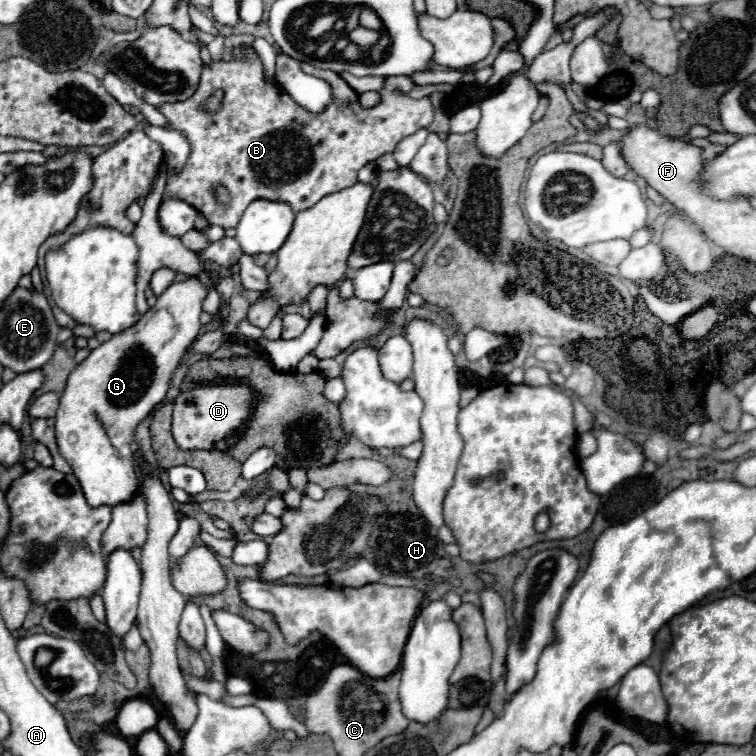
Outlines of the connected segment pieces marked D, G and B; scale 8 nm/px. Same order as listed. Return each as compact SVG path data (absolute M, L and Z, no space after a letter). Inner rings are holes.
M218 382L206 386L194 386L188 392L182 392L174 400L174 422L172 434L180 448L184 450L210 450L214 440L222 440L244 428L252 410L252 390L240 382Z
M190 278L186 282L170 284L168 290L158 296L154 308L150 308L136 326L114 334L108 342L102 342L90 356L78 364L66 384L66 390L60 398L60 408L56 412L56 440L62 456L72 466L74 476L80 480L82 492L86 502L96 506L114 506L126 504L126 500L134 500L138 492L138 476L134 472L134 428L142 422L154 406L158 406L168 390L168 382L172 372L178 368L186 348L196 340L200 334L200 314L202 314L202 298L206 296L206 288L196 280Z
M252 46L234 48L232 60L204 64L200 84L194 96L190 96L190 100L156 106L168 120L166 128L180 130L190 144L190 156L186 164L176 172L168 172L166 190L162 198L166 200L166 196L174 196L174 200L186 200L186 204L194 206L208 220L208 224L222 226L222 228L236 228L238 220L242 218L242 212L256 198L258 200L282 200L290 204L294 214L298 214L306 208L312 208L320 198L354 186L356 174L362 166L380 158L382 154L394 152L398 142L416 134L420 128L428 128L430 122L434 120L434 106L432 106L430 96L424 96L418 100L408 98L408 92L416 88L416 82L408 76L388 76L380 90L380 96L382 96L380 102L372 108L364 108L358 102L358 94L336 72L318 70L306 62L302 62L300 68L306 74L322 78L330 84L332 102L326 106L324 112L314 114L306 108L300 108L280 84L268 80L264 76L262 60ZM214 88L222 88L226 94L222 102L222 110L216 116L206 116L206 112L200 112L200 104ZM214 184L224 184L228 188L232 196L230 206L216 204L210 192Z

